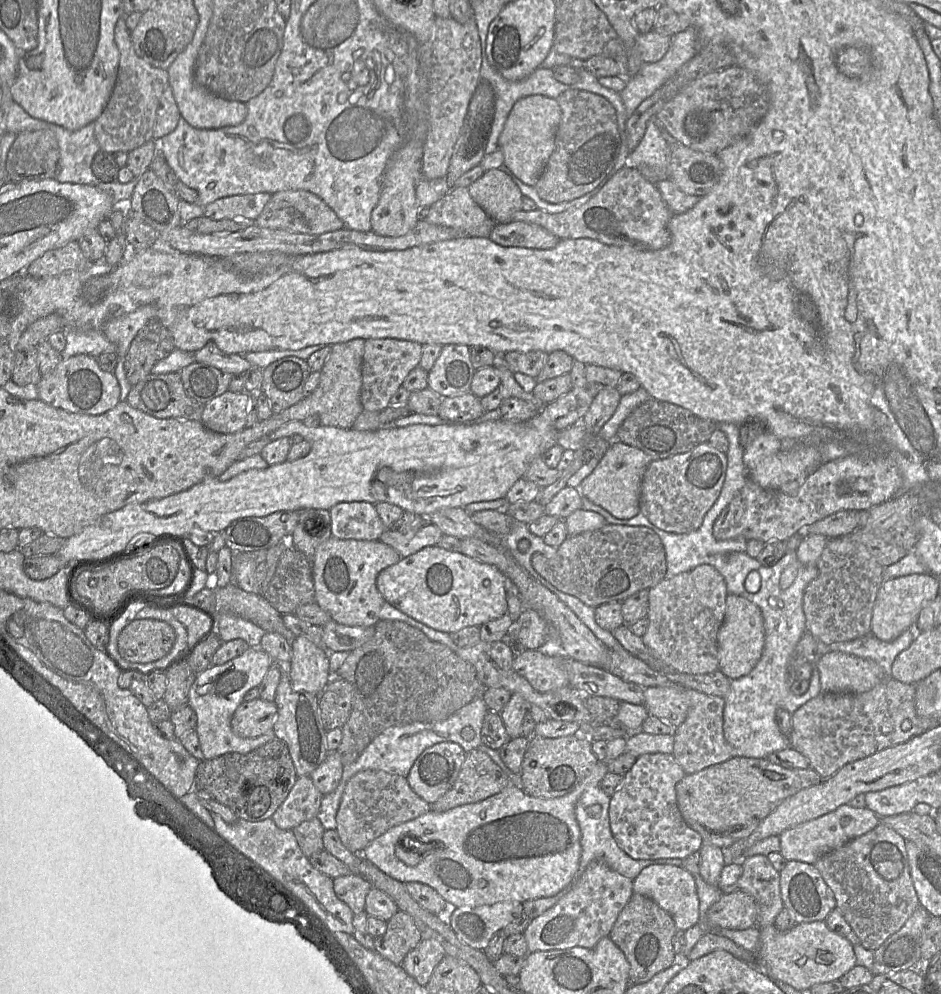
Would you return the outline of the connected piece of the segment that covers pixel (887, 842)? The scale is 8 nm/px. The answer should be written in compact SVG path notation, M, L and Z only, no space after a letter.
M879 824L868 833L822 855L814 864L832 890L836 909L842 914L866 950L875 951L896 933L920 906L910 875L906 840L886 825Z

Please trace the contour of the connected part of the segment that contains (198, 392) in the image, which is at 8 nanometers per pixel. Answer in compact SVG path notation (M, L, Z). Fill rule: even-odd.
M194 362L183 368L180 376L187 394L205 405L228 390L233 374L206 363Z

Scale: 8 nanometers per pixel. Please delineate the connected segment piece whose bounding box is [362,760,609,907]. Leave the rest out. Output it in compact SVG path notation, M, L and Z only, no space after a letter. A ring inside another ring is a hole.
M599 761L597 765L593 768L591 773L582 780L578 786L573 789L570 793L556 798L539 798L534 797L521 788L518 784L510 784L508 787L503 789L498 794L495 794L483 801L477 803L466 804L452 808L444 812L436 812L433 810L428 811L427 813L399 825L396 825L384 834L374 839L362 852L362 857L365 860L368 860L370 863L379 868L382 872L389 875L390 877L403 882L420 882L427 884L435 889L447 902L454 904L457 907L460 906L483 906L483 905L492 905L498 902L503 901L518 901L523 903L528 900L534 900L543 897L550 897L558 894L560 891L569 887L576 879L580 866L581 858L581 831L576 820L575 816L575 806L583 794L583 792L590 786L599 785L604 776L609 772L607 764L604 761ZM400 846L404 851L405 848L411 848L418 850L420 848L427 848L418 850L418 853L422 854L421 861L415 866L409 866L401 861L396 855L396 849Z

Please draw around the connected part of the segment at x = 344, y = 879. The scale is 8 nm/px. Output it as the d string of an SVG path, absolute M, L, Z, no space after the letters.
M349 873L333 878L336 896L346 903L354 914L365 911L366 896L373 887L359 874Z

